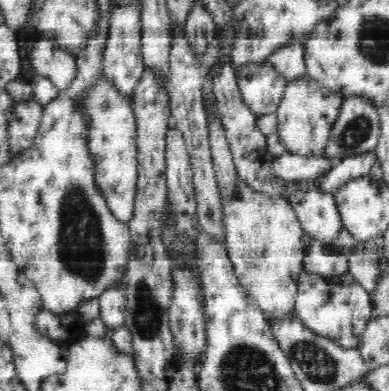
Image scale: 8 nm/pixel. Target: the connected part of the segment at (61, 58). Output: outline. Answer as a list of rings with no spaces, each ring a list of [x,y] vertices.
[[[38,38],[29,59],[34,71],[49,78],[59,91],[67,89],[75,79],[76,58],[66,48],[56,46],[53,40]]]

